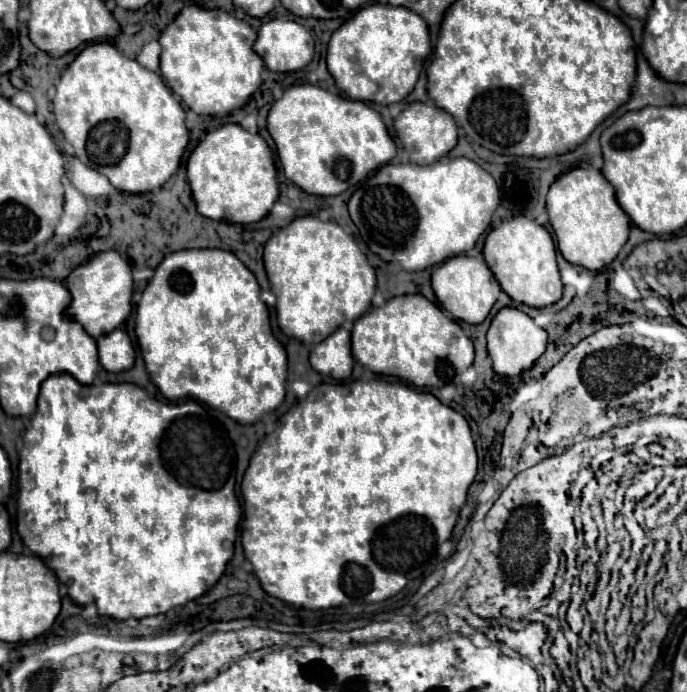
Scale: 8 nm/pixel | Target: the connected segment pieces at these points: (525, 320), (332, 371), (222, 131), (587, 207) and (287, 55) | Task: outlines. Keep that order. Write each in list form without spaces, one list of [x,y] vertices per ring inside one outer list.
[[[504,307],[494,315],[490,329],[486,333],[486,341],[488,341],[488,357],[492,359],[494,371],[504,377],[516,377],[522,371],[528,371],[546,351],[548,335],[526,313],[514,307]]]
[[[340,327],[328,339],[318,343],[310,353],[310,365],[314,367],[314,371],[336,381],[348,379],[354,365],[350,351],[350,331]]]
[[[226,123],[198,143],[188,159],[188,183],[200,215],[228,223],[254,223],[268,215],[278,199],[278,181],[272,151],[258,135]]]
[[[588,163],[560,175],[546,195],[550,225],[558,239],[558,249],[568,263],[600,271],[610,265],[624,247],[630,231],[630,219],[616,201],[614,187],[604,175]]]
[[[272,19],[258,31],[254,51],[270,71],[296,71],[314,57],[312,35],[290,19]]]

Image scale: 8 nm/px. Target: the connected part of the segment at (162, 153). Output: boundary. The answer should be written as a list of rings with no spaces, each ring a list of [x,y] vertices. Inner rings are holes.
[[[94,43],[78,53],[78,57],[68,65],[60,83],[56,85],[52,105],[56,125],[62,129],[64,139],[74,147],[74,155],[84,165],[106,175],[118,191],[146,193],[160,189],[180,167],[182,153],[188,145],[188,129],[184,125],[186,113],[180,101],[164,85],[158,73],[148,71],[138,61],[124,57],[110,43]]]

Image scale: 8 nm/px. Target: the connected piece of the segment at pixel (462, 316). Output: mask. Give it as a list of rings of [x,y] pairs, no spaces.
[[[456,255],[438,265],[432,273],[432,289],[440,301],[442,311],[448,317],[464,323],[482,323],[502,291],[484,259],[468,255]]]

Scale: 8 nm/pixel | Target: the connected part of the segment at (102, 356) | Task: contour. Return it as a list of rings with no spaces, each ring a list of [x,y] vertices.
[[[116,329],[108,335],[96,339],[100,365],[110,373],[128,371],[134,365],[134,347],[126,331]]]

